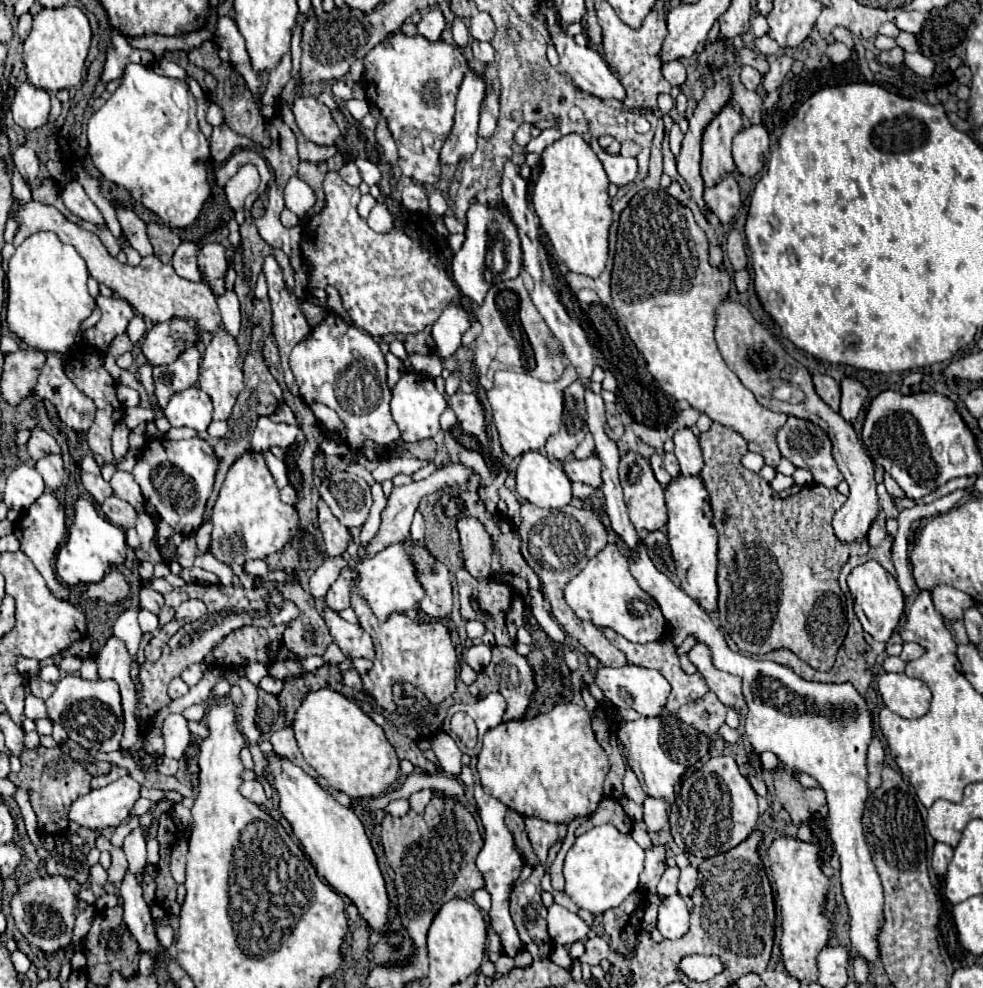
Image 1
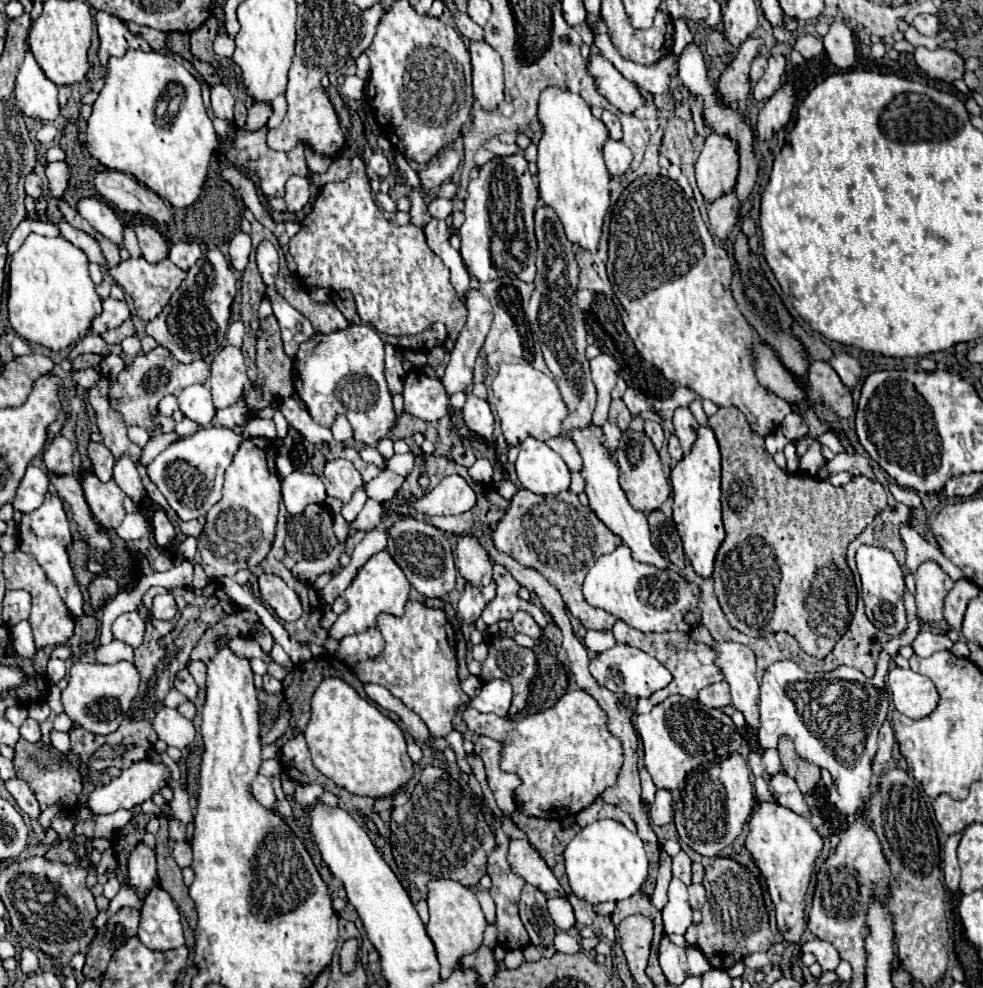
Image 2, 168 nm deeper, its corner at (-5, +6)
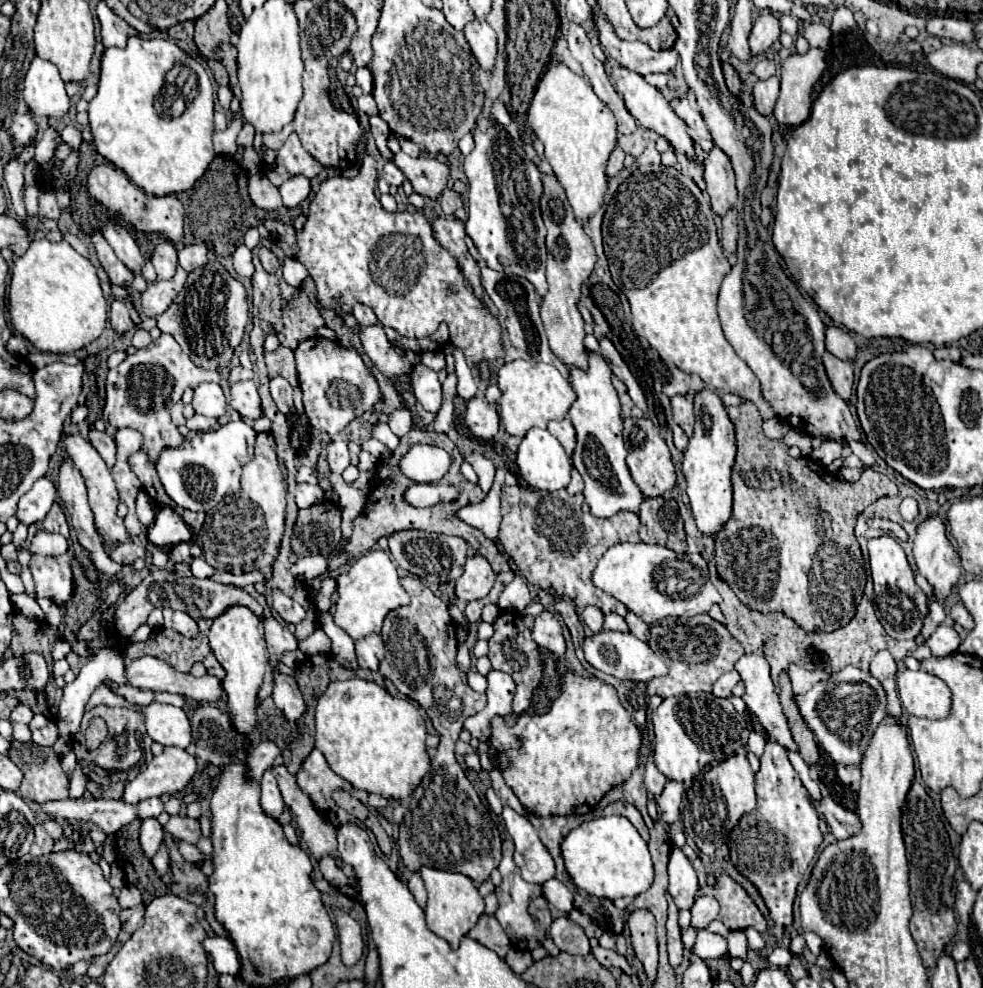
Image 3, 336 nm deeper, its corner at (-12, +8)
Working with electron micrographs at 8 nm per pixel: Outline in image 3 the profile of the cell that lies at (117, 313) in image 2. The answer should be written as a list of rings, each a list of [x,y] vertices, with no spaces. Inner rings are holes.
[[[113,301],[111,303],[109,321],[111,321],[111,327],[115,329],[115,333],[119,333],[119,335],[123,335],[123,333],[133,329],[133,321],[129,317],[129,309],[125,307],[123,301]]]

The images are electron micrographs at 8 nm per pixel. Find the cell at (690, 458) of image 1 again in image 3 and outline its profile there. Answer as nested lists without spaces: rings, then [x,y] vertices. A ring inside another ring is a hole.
[[[677,395],[671,399],[671,407],[673,407],[673,417],[675,423],[687,433],[687,437],[693,437],[693,425],[695,425],[695,415],[693,415],[693,403],[691,399]]]

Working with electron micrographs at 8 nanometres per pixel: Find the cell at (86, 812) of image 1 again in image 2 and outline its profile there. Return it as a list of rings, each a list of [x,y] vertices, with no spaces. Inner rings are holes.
[[[150,759],[138,761],[124,769],[118,779],[112,779],[110,785],[96,787],[88,797],[88,807],[96,815],[132,809],[168,785],[168,779],[170,769],[164,763]]]

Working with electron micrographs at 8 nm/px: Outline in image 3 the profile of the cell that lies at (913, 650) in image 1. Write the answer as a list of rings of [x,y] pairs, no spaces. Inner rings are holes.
[[[939,625],[935,629],[935,633],[927,639],[927,647],[931,649],[931,653],[935,657],[945,657],[949,653],[955,653],[961,645],[961,639],[957,635],[957,631],[949,625]]]

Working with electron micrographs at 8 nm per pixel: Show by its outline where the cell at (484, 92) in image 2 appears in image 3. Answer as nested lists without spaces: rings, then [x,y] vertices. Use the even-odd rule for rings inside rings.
[[[473,21],[465,27],[465,39],[485,73],[491,73],[497,57],[497,35],[485,21]]]

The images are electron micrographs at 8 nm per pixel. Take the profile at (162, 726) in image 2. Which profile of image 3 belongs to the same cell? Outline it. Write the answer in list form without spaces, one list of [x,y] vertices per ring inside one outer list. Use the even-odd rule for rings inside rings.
[[[163,703],[141,707],[145,713],[147,735],[161,745],[175,745],[185,749],[191,743],[191,723],[183,709]]]

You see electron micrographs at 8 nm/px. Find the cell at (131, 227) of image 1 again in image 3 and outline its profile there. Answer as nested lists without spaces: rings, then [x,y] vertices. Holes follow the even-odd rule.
[[[161,241],[155,247],[151,261],[153,261],[153,267],[155,267],[159,279],[173,277],[175,269],[177,269],[177,249],[175,249],[175,245],[171,241]]]

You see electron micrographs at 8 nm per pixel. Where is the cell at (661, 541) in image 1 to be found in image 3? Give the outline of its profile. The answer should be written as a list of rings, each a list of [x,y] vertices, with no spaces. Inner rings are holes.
[[[665,497],[645,499],[641,503],[639,519],[641,519],[639,537],[643,543],[667,547],[679,555],[687,551],[683,521],[679,517],[679,507],[675,499]]]

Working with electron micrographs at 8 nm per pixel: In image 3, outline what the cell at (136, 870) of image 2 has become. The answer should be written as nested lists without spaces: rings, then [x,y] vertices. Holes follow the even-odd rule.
[[[145,819],[141,825],[141,847],[147,859],[153,859],[155,853],[159,851],[161,843],[163,843],[163,827],[159,825],[157,819]]]

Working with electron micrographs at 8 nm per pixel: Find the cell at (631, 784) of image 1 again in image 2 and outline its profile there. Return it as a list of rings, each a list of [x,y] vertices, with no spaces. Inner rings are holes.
[[[644,767],[640,769],[640,781],[642,781],[642,799],[644,799],[646,803],[652,803],[652,801],[654,801],[656,787],[654,787],[654,783],[652,783],[650,773],[648,773]]]

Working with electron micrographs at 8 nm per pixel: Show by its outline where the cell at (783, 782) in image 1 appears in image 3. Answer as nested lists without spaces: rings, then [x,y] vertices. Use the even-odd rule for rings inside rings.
[[[785,673],[781,675],[779,685],[781,685],[781,695],[779,695],[781,707],[783,707],[783,713],[787,717],[787,723],[789,723],[793,741],[797,743],[799,755],[803,757],[803,761],[807,765],[815,765],[819,761],[819,749],[817,749],[817,743],[815,743],[813,733],[809,733],[809,729],[805,729],[805,723],[801,721],[801,715],[797,713],[797,705],[793,705],[791,681],[789,681],[789,677]]]

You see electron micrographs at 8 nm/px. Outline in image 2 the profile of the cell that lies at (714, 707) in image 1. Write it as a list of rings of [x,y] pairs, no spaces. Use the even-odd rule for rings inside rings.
[[[720,681],[720,683],[714,683],[710,687],[704,687],[698,695],[698,701],[708,705],[708,707],[718,707],[722,709],[724,705],[730,705],[730,687],[726,681]]]

